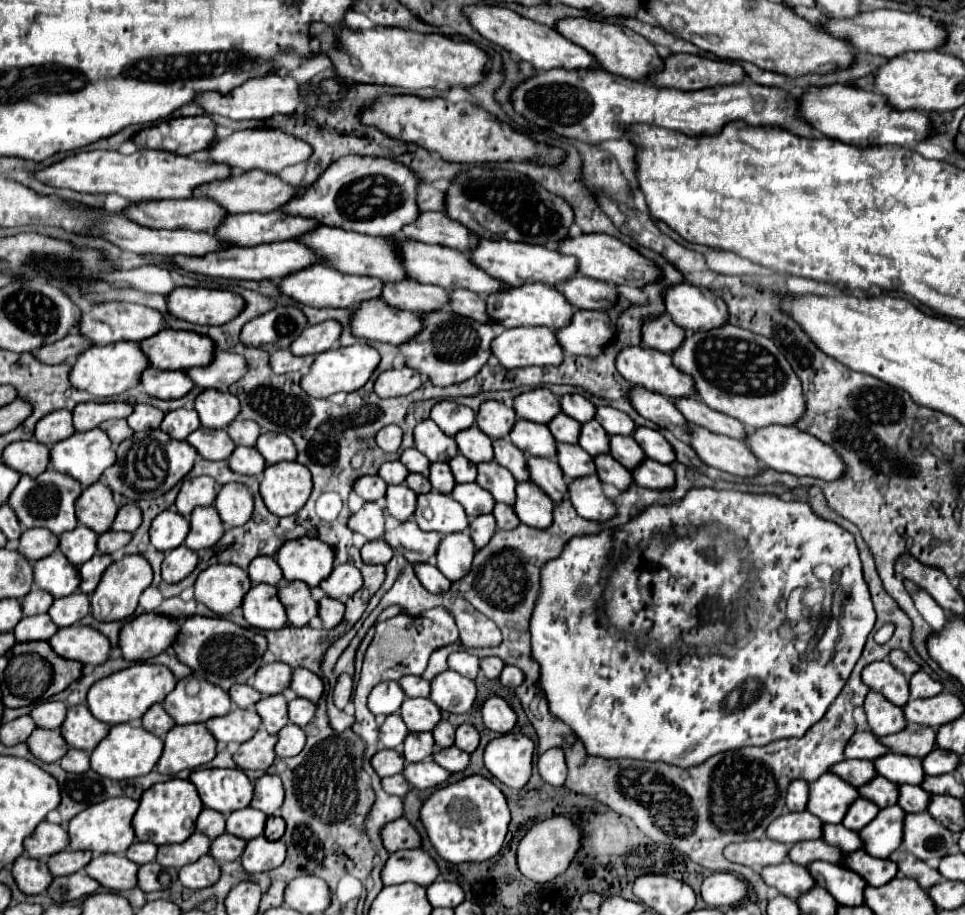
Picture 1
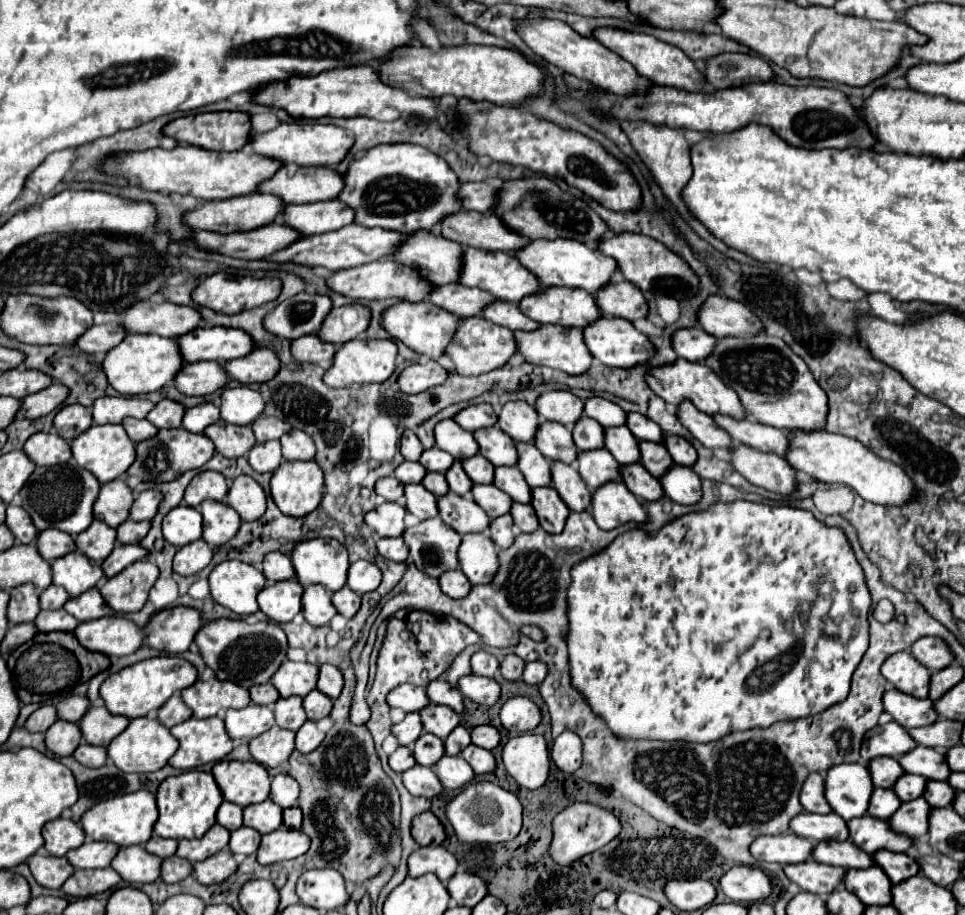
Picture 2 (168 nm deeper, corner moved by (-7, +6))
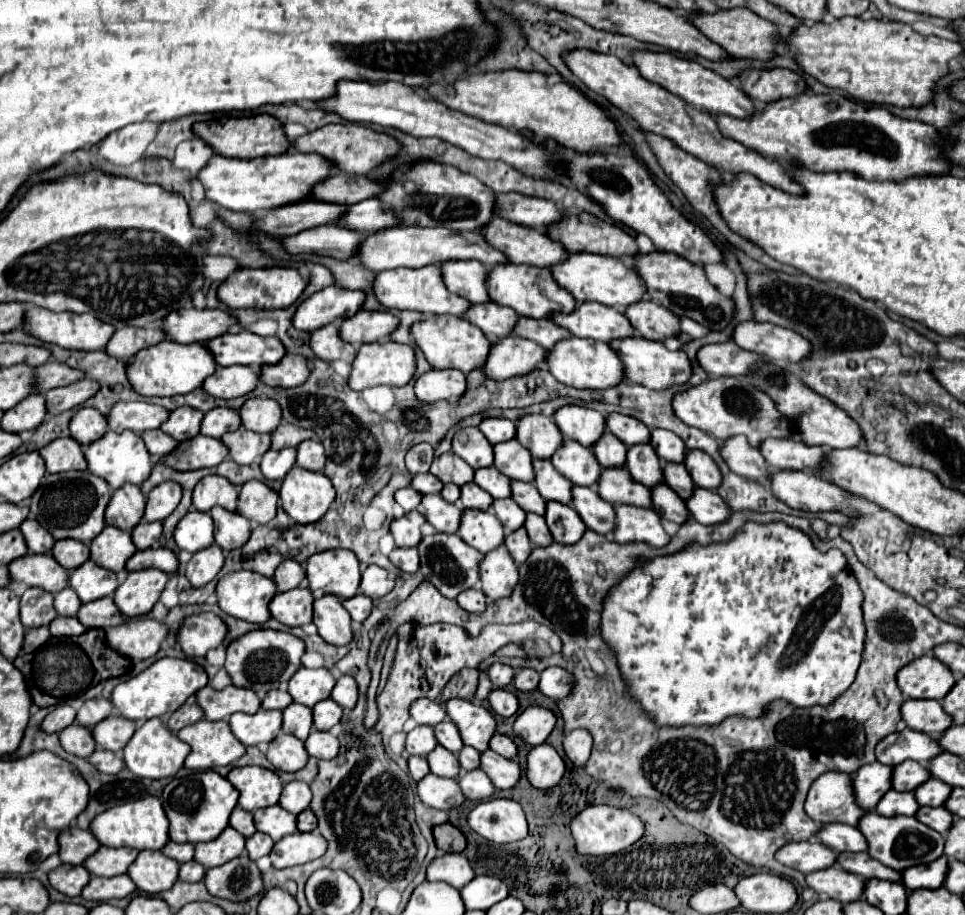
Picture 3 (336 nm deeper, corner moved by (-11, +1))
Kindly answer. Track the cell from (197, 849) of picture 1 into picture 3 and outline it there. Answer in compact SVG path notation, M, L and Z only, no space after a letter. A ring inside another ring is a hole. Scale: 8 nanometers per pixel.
M233 827L225 829L221 837L209 841L209 843L197 843L195 845L195 861L201 863L205 869L223 865L239 855L245 853L245 837L235 831Z

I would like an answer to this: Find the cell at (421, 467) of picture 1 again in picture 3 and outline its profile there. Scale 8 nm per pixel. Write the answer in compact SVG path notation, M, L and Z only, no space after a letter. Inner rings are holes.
M443 453L441 457L437 457L431 465L431 473L439 477L443 483L455 483L459 487L471 483L475 475L475 471L469 469L469 465L453 453Z

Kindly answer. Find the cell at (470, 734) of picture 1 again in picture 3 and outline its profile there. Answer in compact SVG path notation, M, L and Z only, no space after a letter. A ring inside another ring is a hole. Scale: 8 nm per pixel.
M495 735L493 741L491 741L491 749L493 749L495 753L507 757L507 759L515 759L517 753L519 753L519 751L517 751L517 745L515 745L513 739L507 737L507 735Z

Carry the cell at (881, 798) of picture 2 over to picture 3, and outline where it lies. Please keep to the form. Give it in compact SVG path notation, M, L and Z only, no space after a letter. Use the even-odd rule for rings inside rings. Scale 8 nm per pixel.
M887 791L883 795L883 799L879 801L879 805L875 807L875 811L879 815L885 815L885 817L893 817L893 815L915 815L919 809L919 803L915 799L915 793L913 791Z

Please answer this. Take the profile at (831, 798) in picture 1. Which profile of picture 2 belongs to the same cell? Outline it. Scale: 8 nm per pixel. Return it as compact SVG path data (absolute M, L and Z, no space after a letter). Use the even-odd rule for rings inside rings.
M859 762L833 766L825 776L825 798L831 810L843 820L863 816L871 792L873 784L869 782L869 772L865 772L865 766Z

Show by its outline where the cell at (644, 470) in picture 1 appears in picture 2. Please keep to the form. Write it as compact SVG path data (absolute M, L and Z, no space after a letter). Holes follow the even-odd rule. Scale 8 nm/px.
M673 464L661 478L663 492L677 504L695 504L701 498L701 478L693 468Z

